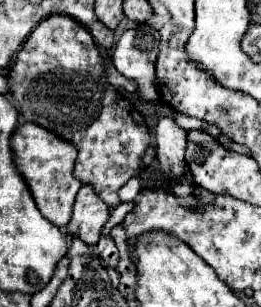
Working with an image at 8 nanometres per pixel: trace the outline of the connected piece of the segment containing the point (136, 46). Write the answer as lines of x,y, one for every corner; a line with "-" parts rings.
140,24
134,30
126,30
112,48
112,60
116,70
136,84
136,94
144,102
158,100
154,62
158,56
160,36
156,30

